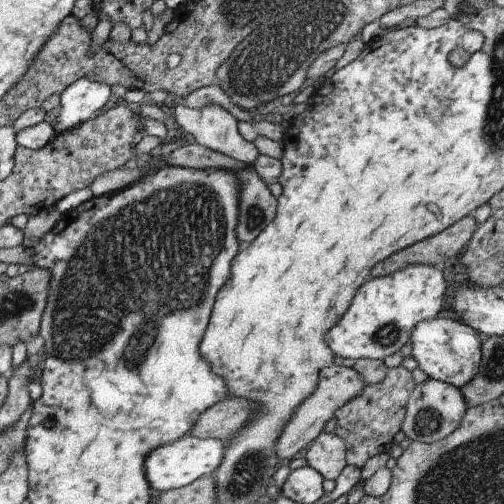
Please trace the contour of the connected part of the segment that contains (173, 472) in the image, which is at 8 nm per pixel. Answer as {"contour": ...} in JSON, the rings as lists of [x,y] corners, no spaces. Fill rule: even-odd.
{"contour":[[[189,433],[182,434],[176,441],[156,446],[153,452],[145,456],[143,474],[148,485],[157,492],[181,488],[191,484],[196,478],[212,476],[226,444],[221,439],[199,439]]]}

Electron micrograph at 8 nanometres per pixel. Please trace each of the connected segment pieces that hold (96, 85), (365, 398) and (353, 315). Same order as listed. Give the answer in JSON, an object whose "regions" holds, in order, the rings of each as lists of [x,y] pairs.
{"regions":[[[[79,77],[60,92],[60,110],[58,122],[53,126],[53,133],[69,130],[103,110],[109,100],[109,85],[103,81],[94,81]]],[[[402,365],[389,367],[378,383],[365,384],[361,394],[333,411],[336,420],[333,432],[344,440],[347,470],[356,473],[367,458],[394,447],[393,434],[401,428],[406,411],[404,408],[413,387],[411,373]]],[[[409,265],[383,278],[373,278],[357,290],[337,326],[325,334],[325,344],[341,358],[383,359],[409,340],[418,322],[433,320],[445,308],[445,290],[445,276],[436,265]]]]}

